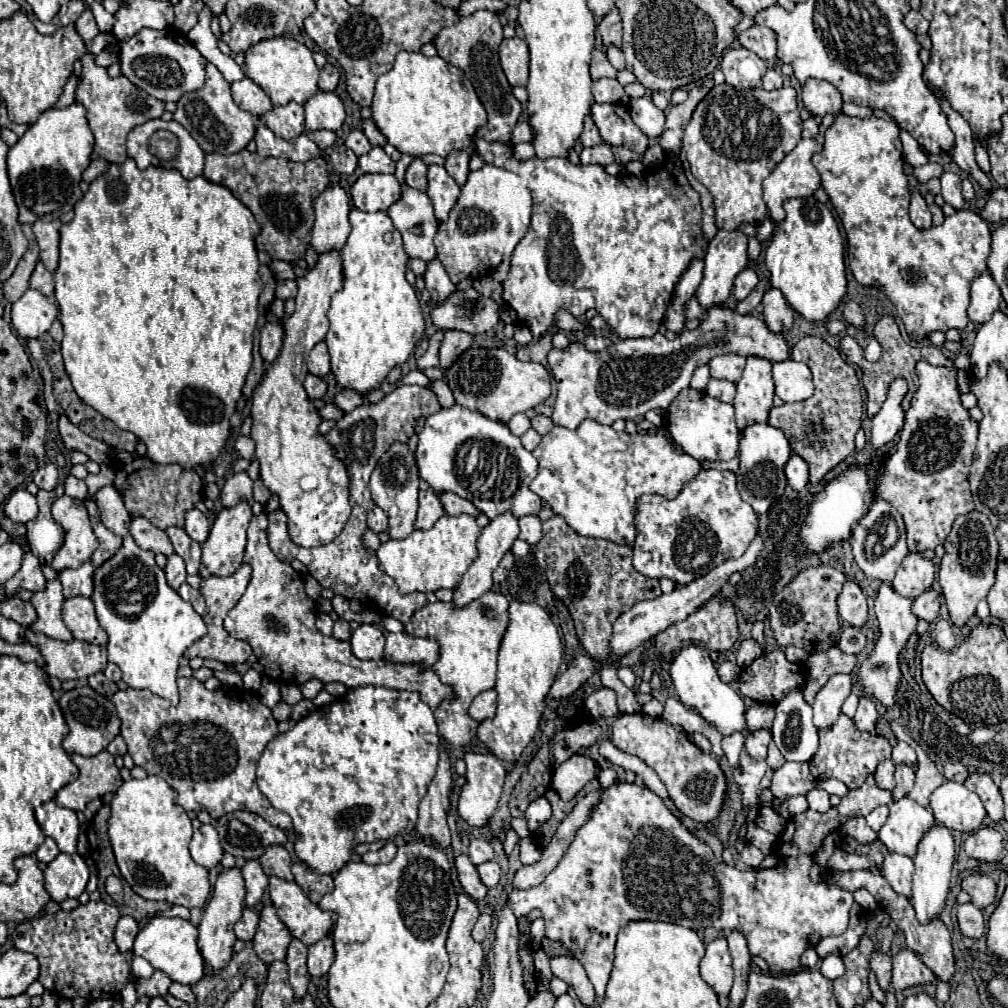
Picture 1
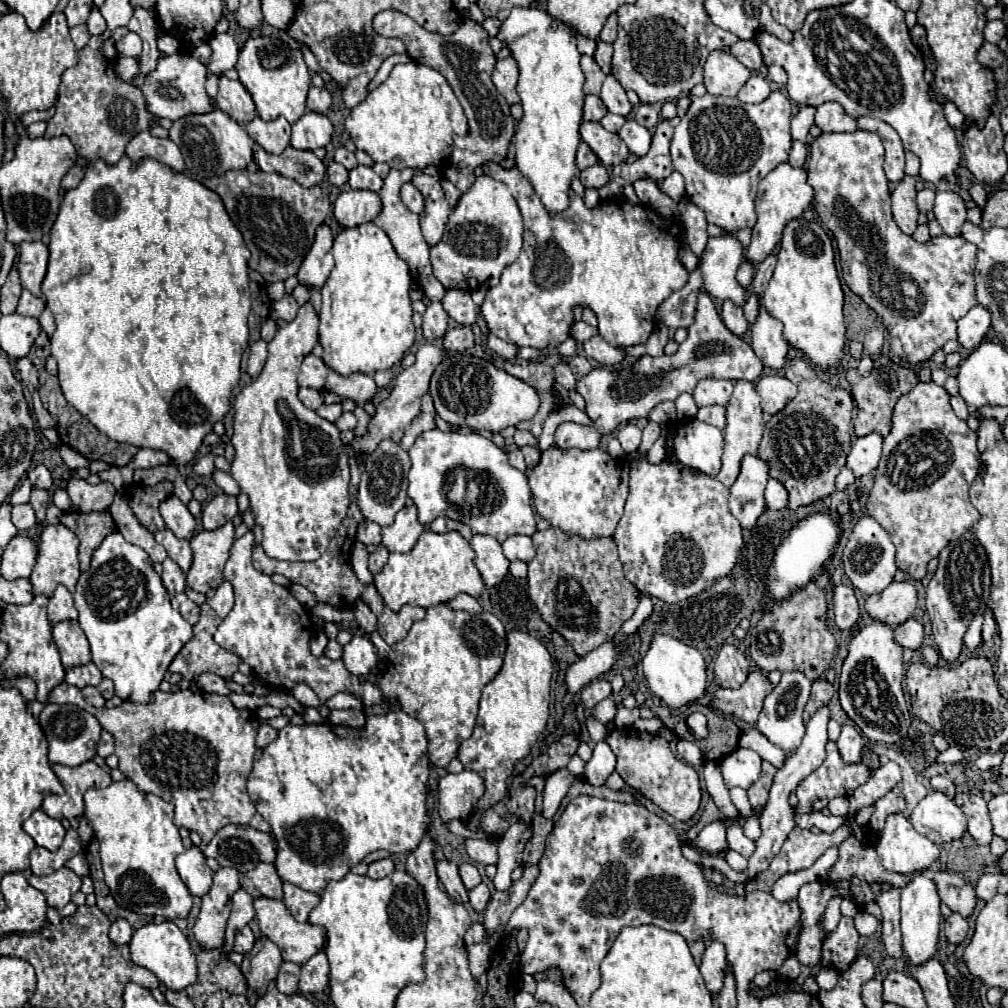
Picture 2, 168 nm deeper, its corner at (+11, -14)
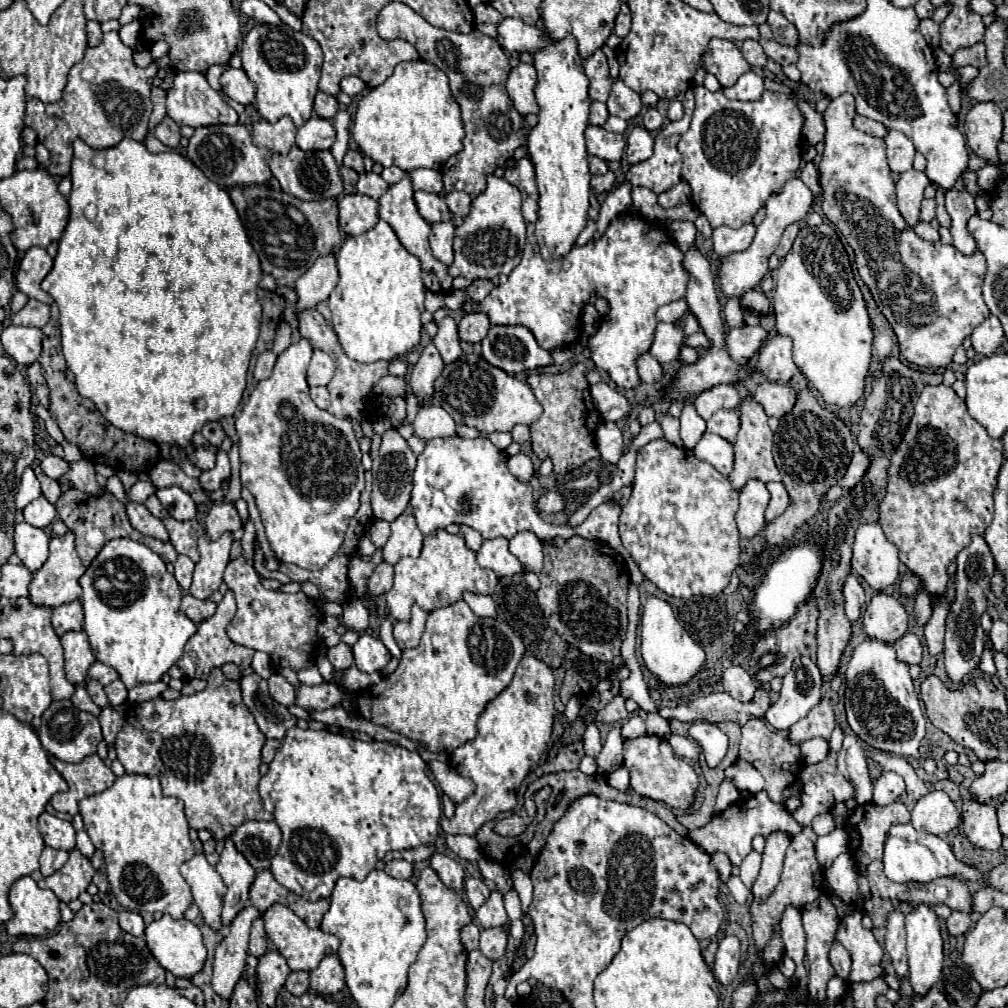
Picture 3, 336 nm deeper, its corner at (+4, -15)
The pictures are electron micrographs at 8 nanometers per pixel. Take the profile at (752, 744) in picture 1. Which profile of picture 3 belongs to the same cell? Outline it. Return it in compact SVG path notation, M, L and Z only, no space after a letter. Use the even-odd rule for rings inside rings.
M724 781L722 787L720 787L720 793L718 793L718 799L716 799L716 807L714 807L714 815L720 815L724 813L732 803L736 803L740 799L740 791L730 783L730 781Z

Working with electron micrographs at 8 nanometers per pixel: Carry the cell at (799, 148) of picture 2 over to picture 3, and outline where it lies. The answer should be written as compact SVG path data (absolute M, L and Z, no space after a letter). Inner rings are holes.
M806 163L806 165L804 165L804 171L802 171L802 181L810 187L810 191L814 193L814 199L822 193L822 187L818 185L820 181L818 181L818 171L816 171L814 163Z

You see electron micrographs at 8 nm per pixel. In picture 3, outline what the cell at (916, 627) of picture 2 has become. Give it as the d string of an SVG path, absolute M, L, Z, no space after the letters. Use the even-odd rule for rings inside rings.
M906 633L902 639L898 639L894 643L894 649L898 653L898 659L906 665L920 665L920 659L922 659L922 645L918 641L916 635L912 633Z

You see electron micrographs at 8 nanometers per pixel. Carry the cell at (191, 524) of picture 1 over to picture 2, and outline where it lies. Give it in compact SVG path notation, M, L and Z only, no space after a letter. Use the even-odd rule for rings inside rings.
M171 496L165 502L161 502L159 510L161 510L161 516L163 516L167 528L177 538L191 540L191 536L195 534L195 518L189 514L187 506L177 496Z

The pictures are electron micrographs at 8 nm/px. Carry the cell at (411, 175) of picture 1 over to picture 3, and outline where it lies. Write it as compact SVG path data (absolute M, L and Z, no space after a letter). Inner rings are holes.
M416 191L414 193L416 205L420 215L428 221L428 223L440 223L440 221L448 221L452 219L452 213L448 209L448 205L444 203L444 199L436 193L426 193L426 191Z

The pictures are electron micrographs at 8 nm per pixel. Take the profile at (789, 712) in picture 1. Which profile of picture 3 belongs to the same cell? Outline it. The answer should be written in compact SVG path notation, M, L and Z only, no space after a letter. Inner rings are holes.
M806 655L796 657L796 663L784 677L784 685L776 703L770 705L764 719L780 731L790 729L796 721L808 715L808 711L820 703L822 677L812 659Z

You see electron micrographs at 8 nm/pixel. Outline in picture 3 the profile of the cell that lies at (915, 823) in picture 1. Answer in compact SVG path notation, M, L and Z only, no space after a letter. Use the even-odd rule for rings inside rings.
M910 823L892 825L888 831L888 839L884 843L884 873L894 883L908 883L920 881L928 883L938 877L960 877L964 881L982 881L984 873L974 867L966 865L954 857L950 845L932 833L920 833Z

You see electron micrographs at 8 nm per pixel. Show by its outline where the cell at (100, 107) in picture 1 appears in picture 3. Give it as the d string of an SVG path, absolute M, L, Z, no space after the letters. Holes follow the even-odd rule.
M116 31L104 33L98 47L88 47L80 63L70 69L68 85L62 99L56 103L42 103L30 99L26 107L26 125L38 135L38 141L50 151L50 175L68 177L72 161L72 141L80 137L92 149L106 149L120 143L124 137L144 141L148 135L148 119L152 113L148 77L156 75L156 65L150 63L146 69L132 61L132 49L126 47Z

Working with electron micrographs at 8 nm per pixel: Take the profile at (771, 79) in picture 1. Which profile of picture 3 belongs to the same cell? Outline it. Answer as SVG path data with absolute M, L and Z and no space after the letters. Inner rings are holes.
M746 71L732 87L724 87L722 93L728 99L740 99L740 101L756 101L764 93L764 79L756 71Z

